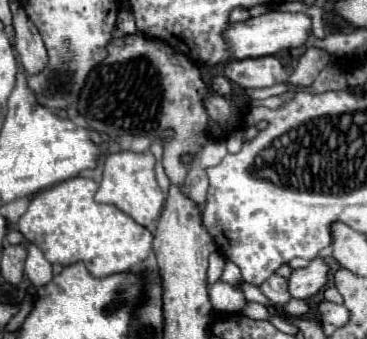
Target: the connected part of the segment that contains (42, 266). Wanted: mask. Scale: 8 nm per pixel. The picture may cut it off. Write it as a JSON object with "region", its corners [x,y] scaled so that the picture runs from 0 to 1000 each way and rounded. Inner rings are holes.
{"region":[[[63,714],[63,726],[74,732],[74,767],[68,767],[74,820],[84,826],[90,844],[123,844],[144,820],[139,779],[123,767],[117,743],[95,720]]]}

